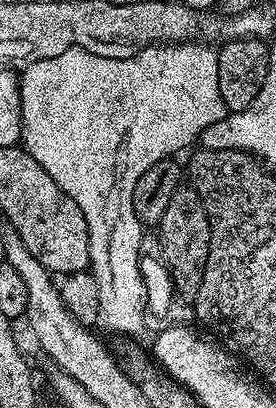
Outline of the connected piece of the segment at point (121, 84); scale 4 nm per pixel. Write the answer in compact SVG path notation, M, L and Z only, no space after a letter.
M190 41L145 47L137 55L126 59L112 59L111 57L99 57L95 53L84 51L81 47L72 47L67 49L65 56L51 57L47 61L35 61L29 67L24 68L20 72L19 82L21 84L21 143L24 150L29 151L31 157L35 157L35 161L39 161L39 165L43 165L43 169L47 169L47 173L51 173L55 185L59 185L59 189L63 189L63 193L67 193L67 197L71 197L71 201L75 201L75 205L79 205L79 209L83 209L83 217L87 221L91 272L98 281L99 287L100 326L105 326L107 330L114 331L117 335L137 335L140 331L144 332L146 330L145 288L147 285L141 279L143 224L139 221L139 217L135 217L133 190L139 177L143 177L143 173L147 173L147 169L151 169L151 165L155 165L155 161L163 161L176 156L178 154L176 151L181 151L184 147L192 148L200 140L203 129L207 129L207 125L215 125L217 121L225 118L227 114L225 102L217 89L219 85L217 51L208 43Z

